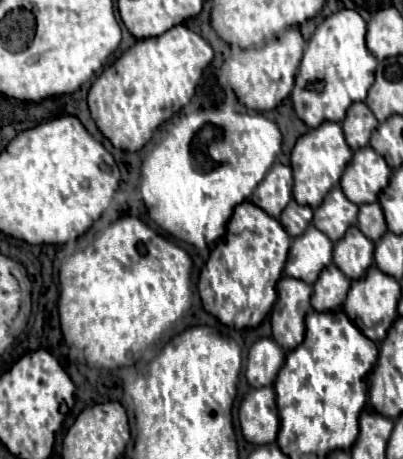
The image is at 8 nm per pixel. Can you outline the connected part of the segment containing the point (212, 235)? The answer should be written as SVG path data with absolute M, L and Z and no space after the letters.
M199 110L183 114L179 122L169 128L165 140L143 160L139 192L145 196L143 202L147 212L159 228L197 248L211 248L225 234L235 206L249 200L251 192L265 178L279 152L281 132L277 124L263 114L239 114L225 110Z

